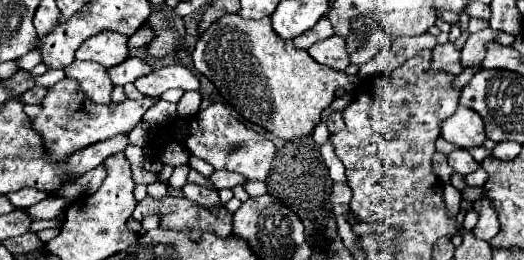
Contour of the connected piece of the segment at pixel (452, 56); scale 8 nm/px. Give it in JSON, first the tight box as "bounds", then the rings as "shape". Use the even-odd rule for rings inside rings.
{"bounds":[432,42,462,74],"shape":[[[446,42],[446,44],[438,44],[432,50],[434,58],[432,58],[432,68],[434,70],[446,70],[452,74],[460,74],[462,72],[462,62],[460,62],[460,48],[454,42]]]}

